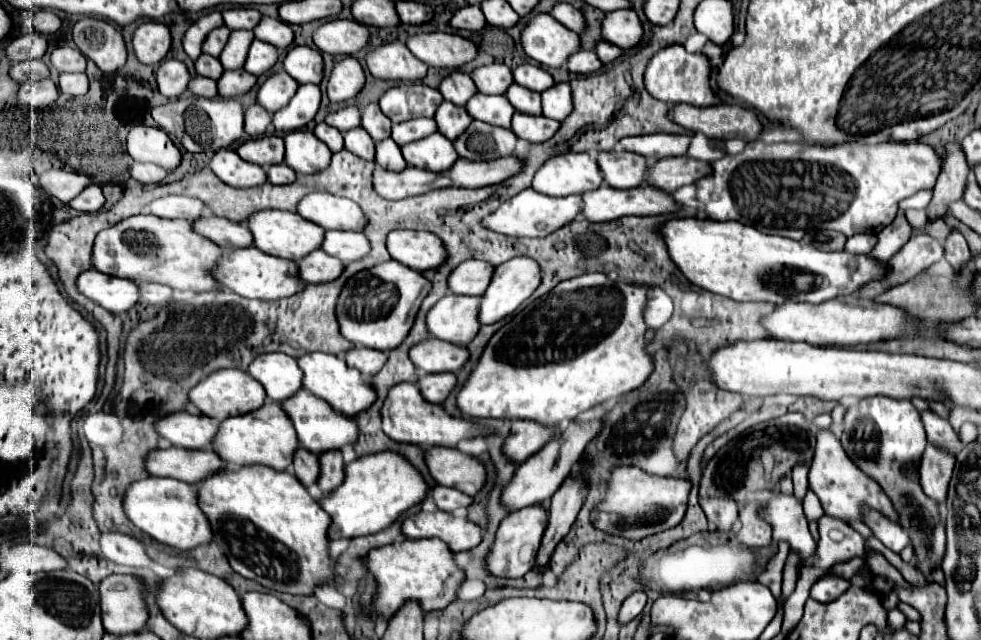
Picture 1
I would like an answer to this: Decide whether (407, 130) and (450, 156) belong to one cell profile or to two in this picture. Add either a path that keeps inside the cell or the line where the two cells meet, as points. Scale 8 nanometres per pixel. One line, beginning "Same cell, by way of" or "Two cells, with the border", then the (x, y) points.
Two cells, with the border (401, 146), (405, 145), (406, 143), (411, 143), (413, 140), (423, 139), (425, 136), (431, 135), (433, 132), (436, 132), (437, 130)

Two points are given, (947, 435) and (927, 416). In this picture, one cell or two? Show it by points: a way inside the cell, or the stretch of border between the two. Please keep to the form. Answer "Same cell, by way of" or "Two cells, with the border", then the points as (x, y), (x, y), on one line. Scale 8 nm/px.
Same cell, by way of (947, 430)

